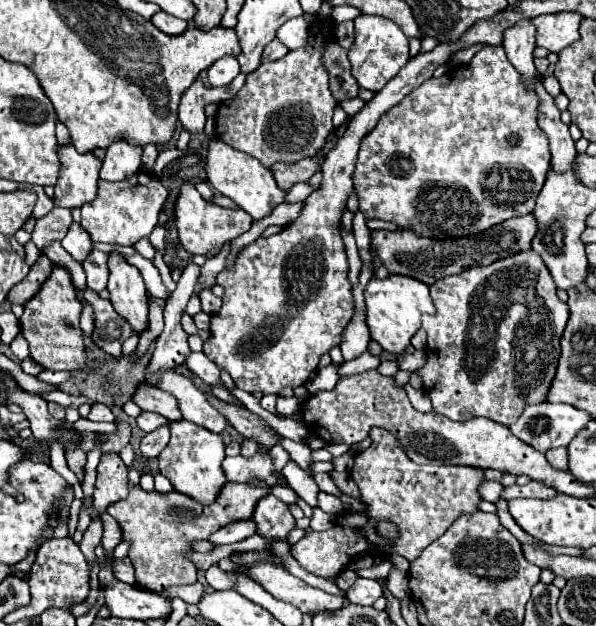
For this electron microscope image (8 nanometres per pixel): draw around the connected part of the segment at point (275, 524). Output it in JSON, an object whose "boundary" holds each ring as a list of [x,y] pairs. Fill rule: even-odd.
{"boundary":[[[272,494],[264,496],[258,502],[252,520],[256,522],[256,534],[264,536],[268,542],[274,542],[274,540],[286,542],[288,532],[292,528],[296,528],[296,520],[294,520],[288,504],[280,502]]]}

